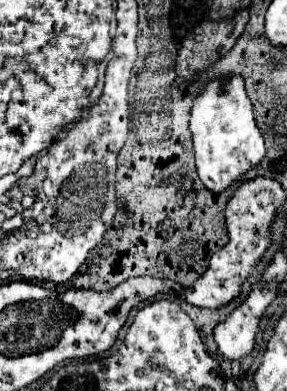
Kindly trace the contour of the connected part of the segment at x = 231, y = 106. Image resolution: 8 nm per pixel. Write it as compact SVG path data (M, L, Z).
M233 74L233 80L213 76L201 88L199 98L195 98L191 106L189 128L193 134L193 150L199 178L207 186L207 190L215 194L223 192L241 174L255 168L265 156L265 142L259 128L255 126L251 102L239 74Z

